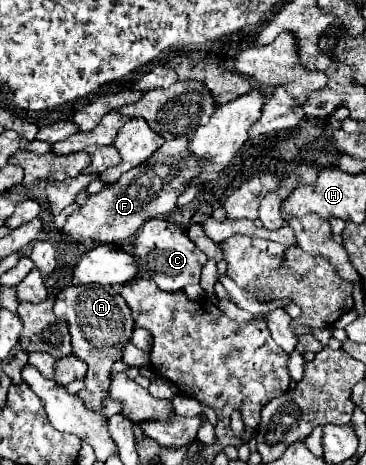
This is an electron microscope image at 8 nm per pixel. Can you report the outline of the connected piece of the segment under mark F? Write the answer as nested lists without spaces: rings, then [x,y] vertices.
[[[174,137],[166,141],[144,165],[130,169],[120,177],[120,181],[104,187],[98,195],[88,197],[86,203],[78,211],[74,211],[60,229],[66,235],[66,241],[84,243],[90,239],[94,243],[118,245],[128,237],[136,235],[144,221],[172,213],[180,195],[180,185],[196,177],[198,171],[196,157],[188,153],[188,141],[188,137]]]

